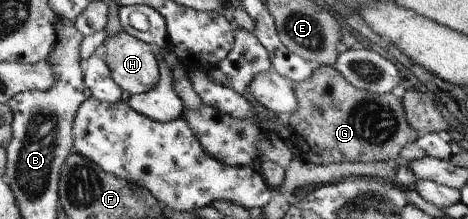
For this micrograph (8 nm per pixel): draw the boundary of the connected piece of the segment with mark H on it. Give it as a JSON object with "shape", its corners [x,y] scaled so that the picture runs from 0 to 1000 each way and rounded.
{"shape":[[[265,142],[229,169],[214,224],[220,279],[231,297],[244,374],[276,429],[321,420],[340,374],[340,301],[325,210],[282,169]]]}

